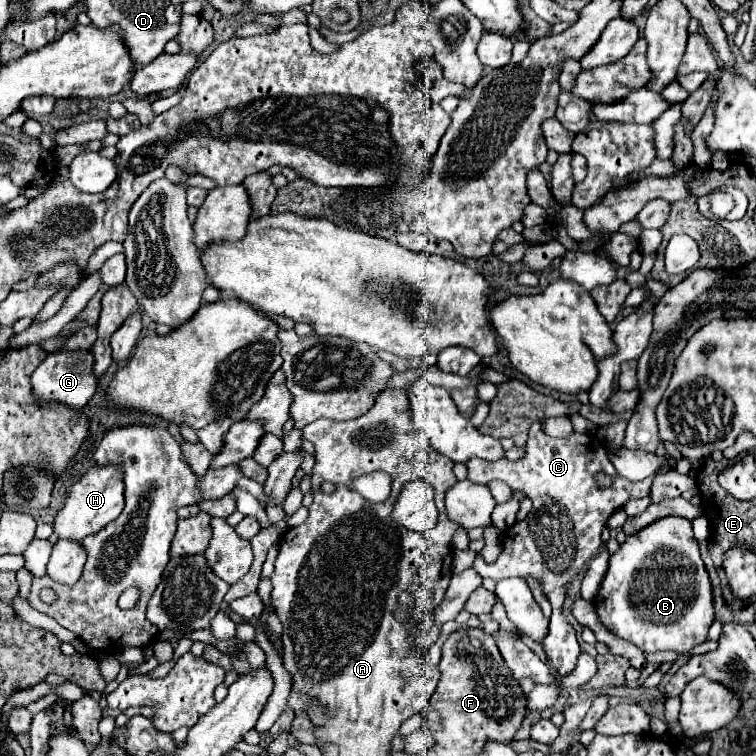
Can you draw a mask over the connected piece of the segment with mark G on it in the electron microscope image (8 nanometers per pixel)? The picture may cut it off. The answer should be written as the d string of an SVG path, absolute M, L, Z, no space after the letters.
M72 350L72 352L54 352L48 354L42 364L32 374L32 394L38 402L66 404L74 410L82 410L96 390L96 376L92 372L92 354L90 350Z

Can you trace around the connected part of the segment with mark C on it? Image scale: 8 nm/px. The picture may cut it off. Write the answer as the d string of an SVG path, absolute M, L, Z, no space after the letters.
M536 420L530 426L528 442L526 442L526 456L520 460L498 460L488 462L480 458L472 458L468 466L468 478L472 482L492 482L502 480L510 488L520 490L526 494L534 508L532 512L522 520L516 522L506 530L502 552L496 558L496 562L486 564L481 554L477 554L474 560L474 568L482 578L502 580L510 576L524 576L534 578L542 584L544 594L548 596L552 604L552 618L548 636L544 640L544 652L550 664L558 668L558 676L564 676L574 670L576 656L580 654L580 646L576 640L574 626L564 618L562 606L568 594L570 584L574 578L582 572L582 568L594 558L602 546L600 534L608 522L608 518L624 508L628 500L646 498L650 494L652 480L660 474L670 472L668 466L658 468L652 476L644 478L642 482L632 482L628 478L616 478L612 488L600 490L596 488L594 474L598 470L604 470L610 476L616 476L616 468L608 458L606 446L590 434L570 434L568 438L552 438L542 428L544 420Z

